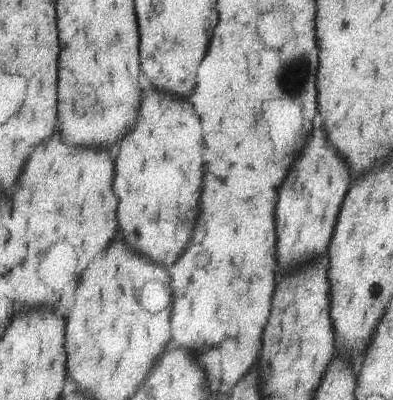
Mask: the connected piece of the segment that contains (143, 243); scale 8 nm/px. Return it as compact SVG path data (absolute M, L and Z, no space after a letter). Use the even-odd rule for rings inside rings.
M155 86L143 88L143 114L139 114L139 122L135 130L123 138L119 144L117 158L117 178L115 192L119 194L119 228L127 242L135 246L143 256L153 258L159 264L171 266L179 260L179 256L189 246L193 234L193 222L199 216L199 196L203 186L203 126L195 112L195 108L185 100L171 94L163 94Z

